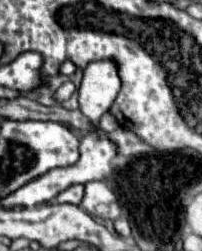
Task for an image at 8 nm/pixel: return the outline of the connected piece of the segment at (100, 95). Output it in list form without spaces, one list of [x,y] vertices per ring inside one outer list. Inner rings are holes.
[[[100,59],[88,63],[78,89],[80,111],[98,125],[100,117],[110,111],[120,91],[120,75],[114,59]]]

